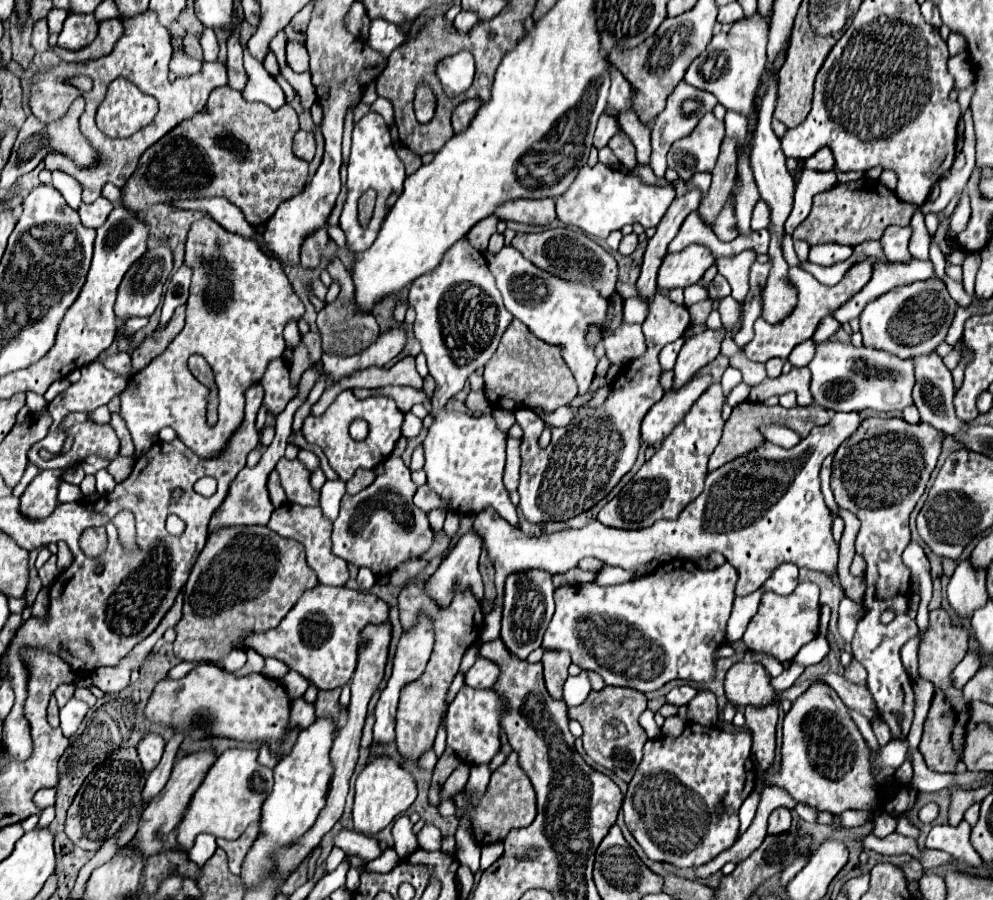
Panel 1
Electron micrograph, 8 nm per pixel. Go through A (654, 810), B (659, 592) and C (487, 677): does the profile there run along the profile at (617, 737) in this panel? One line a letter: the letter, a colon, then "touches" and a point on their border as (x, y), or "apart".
A: touches (639, 762)
B: touches (625, 686)
C: apart

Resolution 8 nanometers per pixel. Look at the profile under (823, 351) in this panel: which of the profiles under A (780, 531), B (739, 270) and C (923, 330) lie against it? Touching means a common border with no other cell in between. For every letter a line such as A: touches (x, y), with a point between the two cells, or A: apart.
A: touches (847, 411)
B: apart
C: touches (886, 351)

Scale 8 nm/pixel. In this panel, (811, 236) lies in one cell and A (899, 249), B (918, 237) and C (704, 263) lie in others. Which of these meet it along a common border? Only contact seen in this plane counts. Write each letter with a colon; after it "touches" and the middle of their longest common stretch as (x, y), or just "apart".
A: touches (890, 226)
B: touches (912, 215)
C: apart

